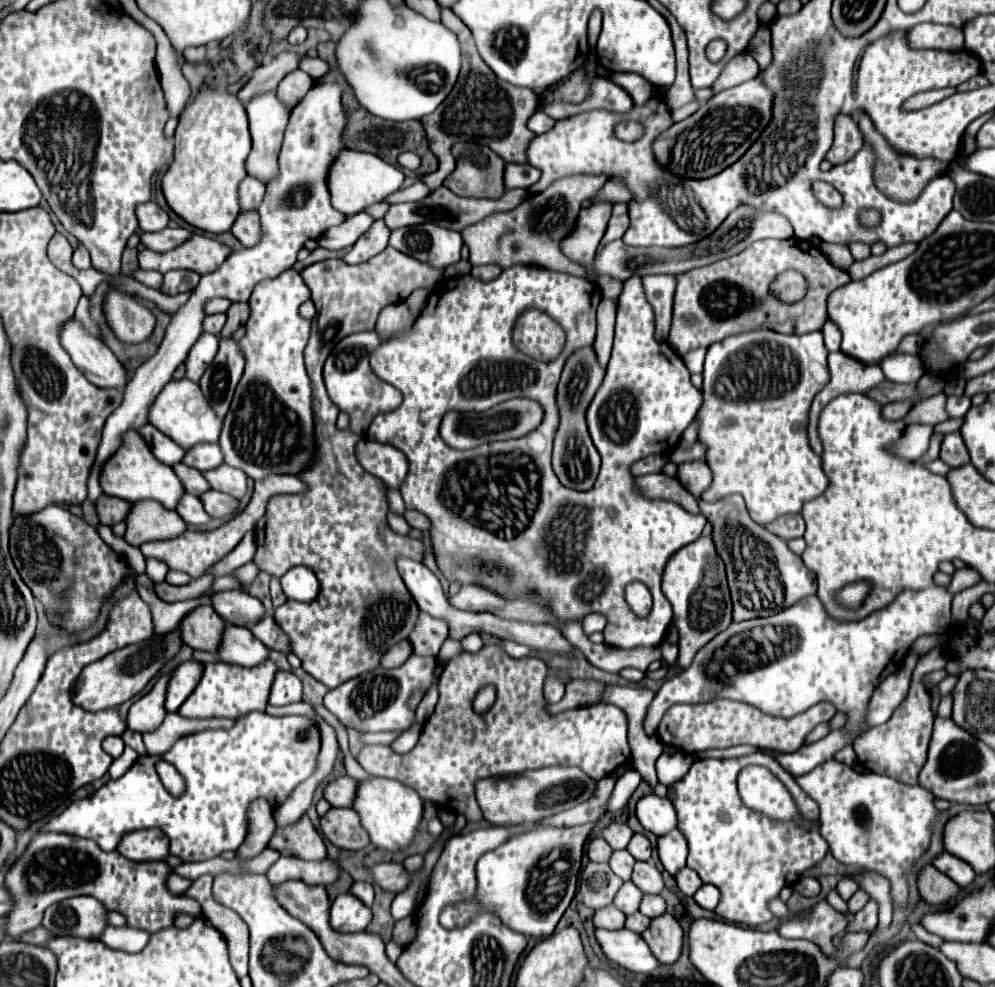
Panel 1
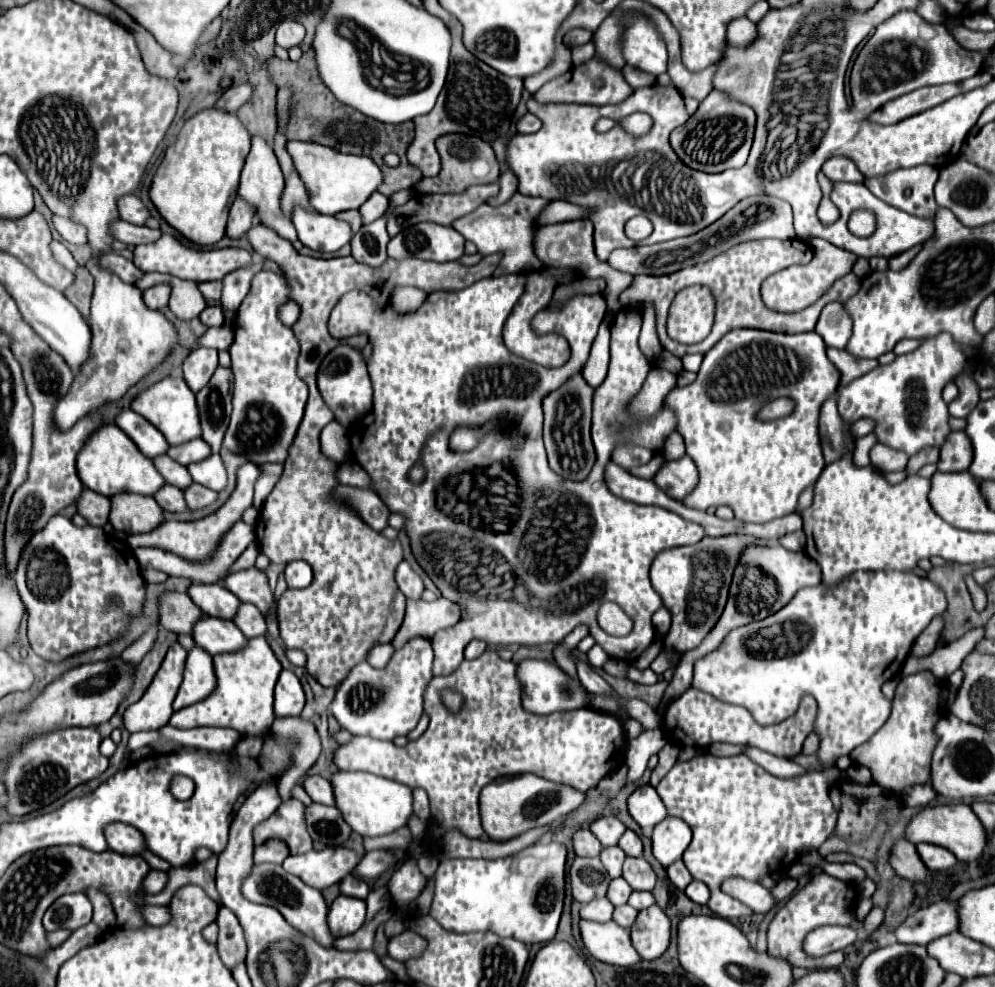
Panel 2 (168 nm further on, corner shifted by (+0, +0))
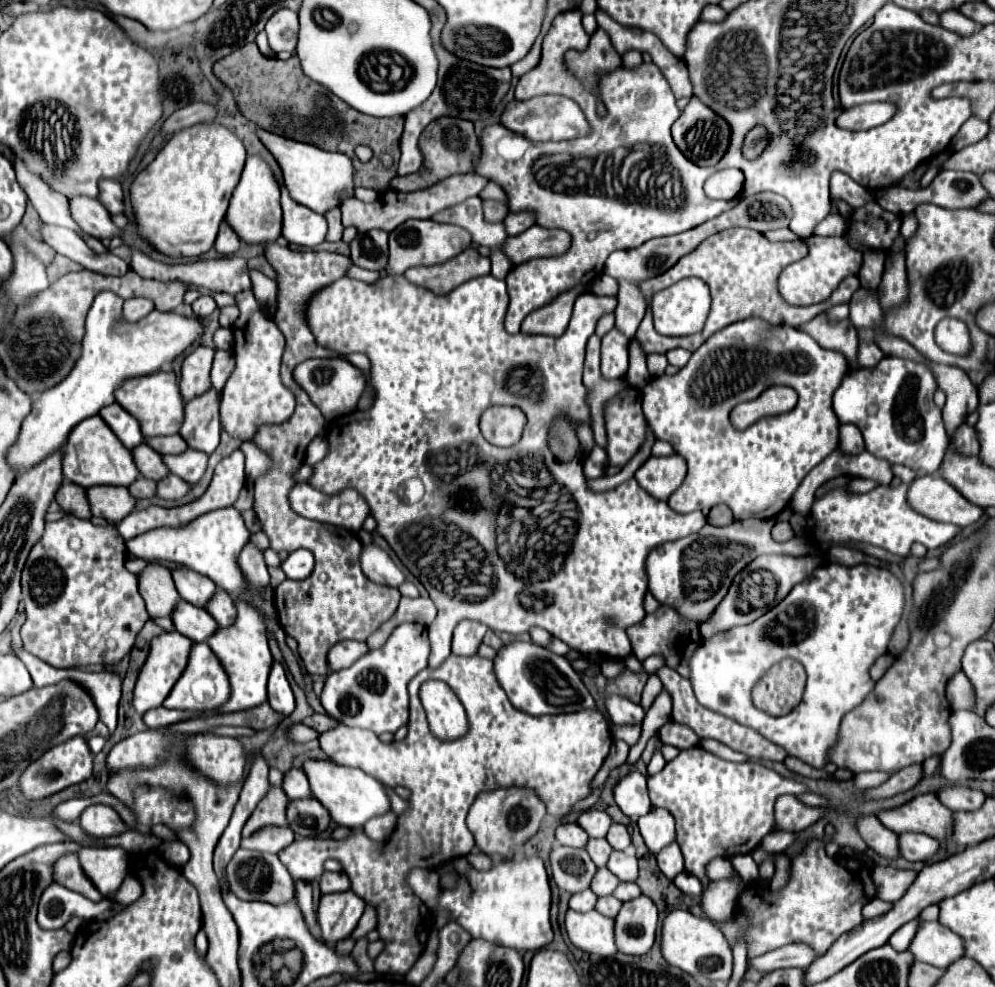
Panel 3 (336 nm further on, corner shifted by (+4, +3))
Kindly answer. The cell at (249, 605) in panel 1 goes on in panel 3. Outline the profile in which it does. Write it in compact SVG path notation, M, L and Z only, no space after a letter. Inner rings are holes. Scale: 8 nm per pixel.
M176 569L172 571L172 577L180 597L196 607L206 607L216 595L216 585L202 575L196 575L192 569Z

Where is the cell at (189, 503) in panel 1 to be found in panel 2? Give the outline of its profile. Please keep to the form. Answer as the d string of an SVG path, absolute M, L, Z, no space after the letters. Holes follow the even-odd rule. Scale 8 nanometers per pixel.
M164 484L164 486L154 494L154 500L156 500L158 506L160 506L162 510L166 510L166 512L182 512L182 510L186 510L182 490L176 488L176 486L170 486L170 484Z

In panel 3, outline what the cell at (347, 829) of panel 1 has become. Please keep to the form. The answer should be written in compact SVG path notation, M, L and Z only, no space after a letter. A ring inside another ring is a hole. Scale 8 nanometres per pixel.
M298 799L288 805L288 823L296 835L302 837L320 837L322 831L330 827L330 813L318 799Z

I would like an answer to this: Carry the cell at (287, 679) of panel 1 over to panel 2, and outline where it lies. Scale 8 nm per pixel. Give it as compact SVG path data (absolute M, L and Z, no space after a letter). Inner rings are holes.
M282 670L274 692L274 712L276 716L298 716L304 708L304 690L294 672Z

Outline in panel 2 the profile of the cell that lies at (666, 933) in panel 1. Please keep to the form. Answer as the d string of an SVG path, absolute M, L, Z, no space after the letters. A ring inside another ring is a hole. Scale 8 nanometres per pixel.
M652 904L648 910L640 910L632 924L632 946L642 960L660 958L670 944L670 920Z

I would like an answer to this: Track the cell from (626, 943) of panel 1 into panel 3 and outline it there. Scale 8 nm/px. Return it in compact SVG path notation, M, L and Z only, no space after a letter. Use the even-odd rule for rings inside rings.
M568 909L566 913L566 931L570 941L586 951L600 957L612 957L616 955L616 943L614 943L614 919L608 919L600 915L598 911L588 913L576 913Z

